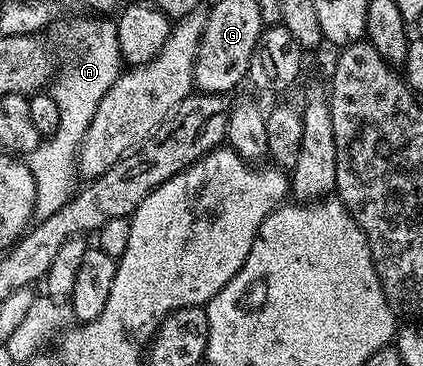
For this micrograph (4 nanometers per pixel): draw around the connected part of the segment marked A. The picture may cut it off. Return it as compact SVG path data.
M69 17L56 27L59 51L55 55L59 66L51 80L51 94L55 105L59 105L59 129L42 138L41 144L27 156L31 175L35 177L33 214L38 220L59 213L73 198L79 183L77 154L81 142L95 118L95 109L99 109L99 101L107 97L107 89L115 85L123 70L117 24L112 18Z

